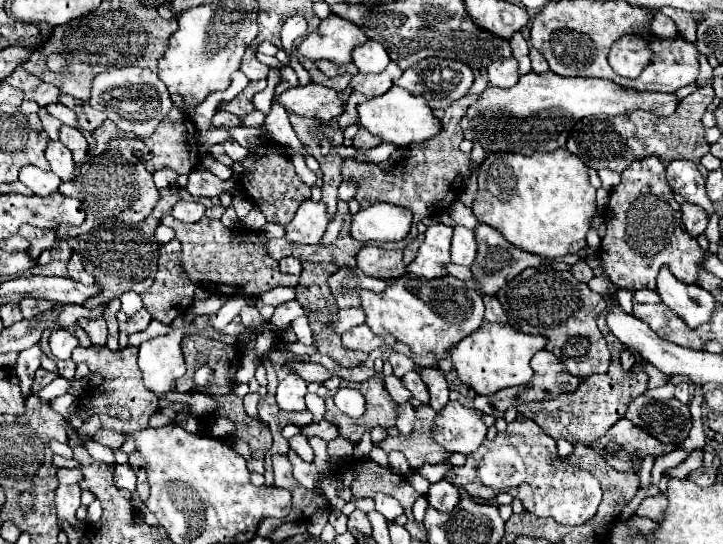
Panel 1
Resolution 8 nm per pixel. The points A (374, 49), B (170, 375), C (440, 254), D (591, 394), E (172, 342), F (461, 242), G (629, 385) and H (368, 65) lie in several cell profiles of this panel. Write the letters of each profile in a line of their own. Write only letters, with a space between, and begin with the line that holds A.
A H
B E
C
D G
F

